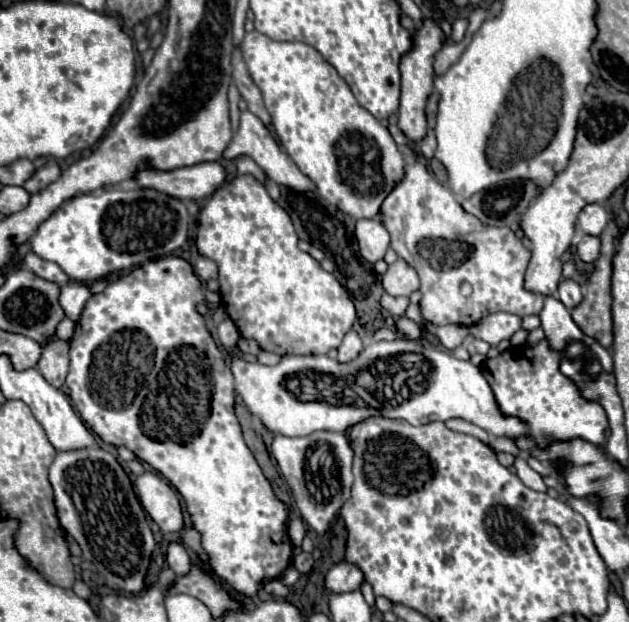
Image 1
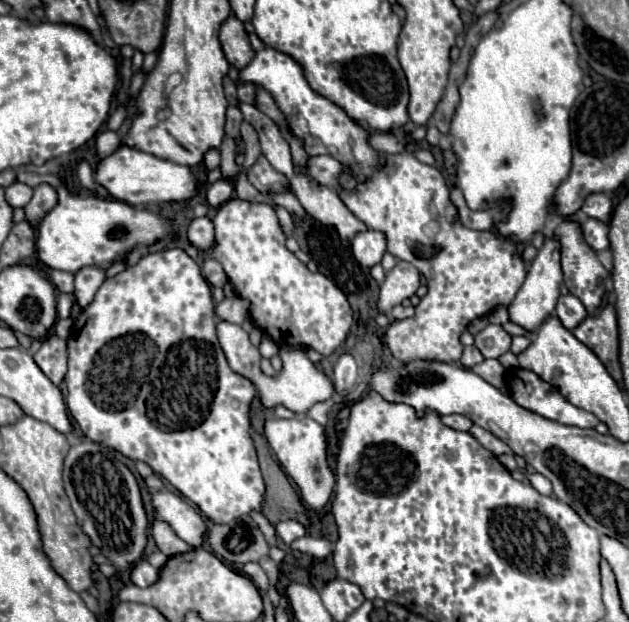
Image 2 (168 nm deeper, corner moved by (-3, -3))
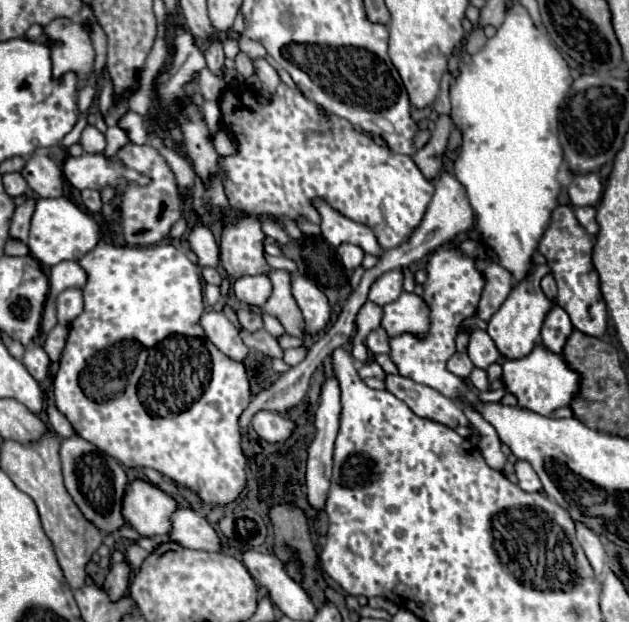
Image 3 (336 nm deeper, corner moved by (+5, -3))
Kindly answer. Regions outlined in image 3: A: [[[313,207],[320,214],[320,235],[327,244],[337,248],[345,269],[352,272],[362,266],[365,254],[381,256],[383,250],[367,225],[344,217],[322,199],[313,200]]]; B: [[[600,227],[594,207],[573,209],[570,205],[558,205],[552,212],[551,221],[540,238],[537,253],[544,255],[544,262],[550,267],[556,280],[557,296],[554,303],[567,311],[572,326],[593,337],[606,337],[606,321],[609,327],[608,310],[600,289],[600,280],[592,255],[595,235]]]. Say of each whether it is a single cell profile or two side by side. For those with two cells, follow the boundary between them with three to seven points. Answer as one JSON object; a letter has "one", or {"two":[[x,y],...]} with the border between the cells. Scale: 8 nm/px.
{"A":{"two":[[337,248],[342,242],[351,242],[357,244],[365,253]]},"B":{"two":[[574,209],[573,215],[577,222],[593,237]]}}

